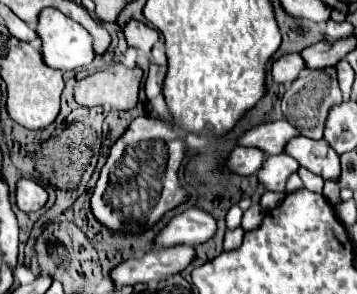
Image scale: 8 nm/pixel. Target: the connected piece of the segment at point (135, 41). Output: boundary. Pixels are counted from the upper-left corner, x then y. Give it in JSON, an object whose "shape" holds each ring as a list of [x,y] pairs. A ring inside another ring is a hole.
{"shape":[[[130,21],[124,27],[124,35],[126,35],[126,41],[130,47],[136,47],[144,53],[150,53],[154,43],[158,41],[158,31],[140,23],[140,21]]]}

